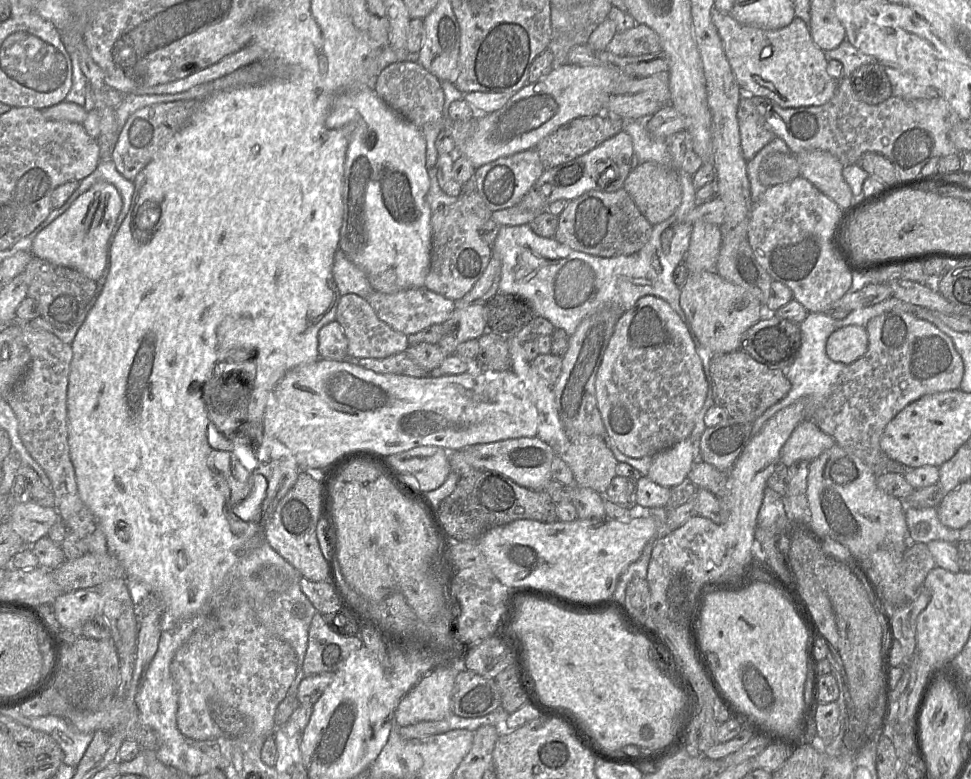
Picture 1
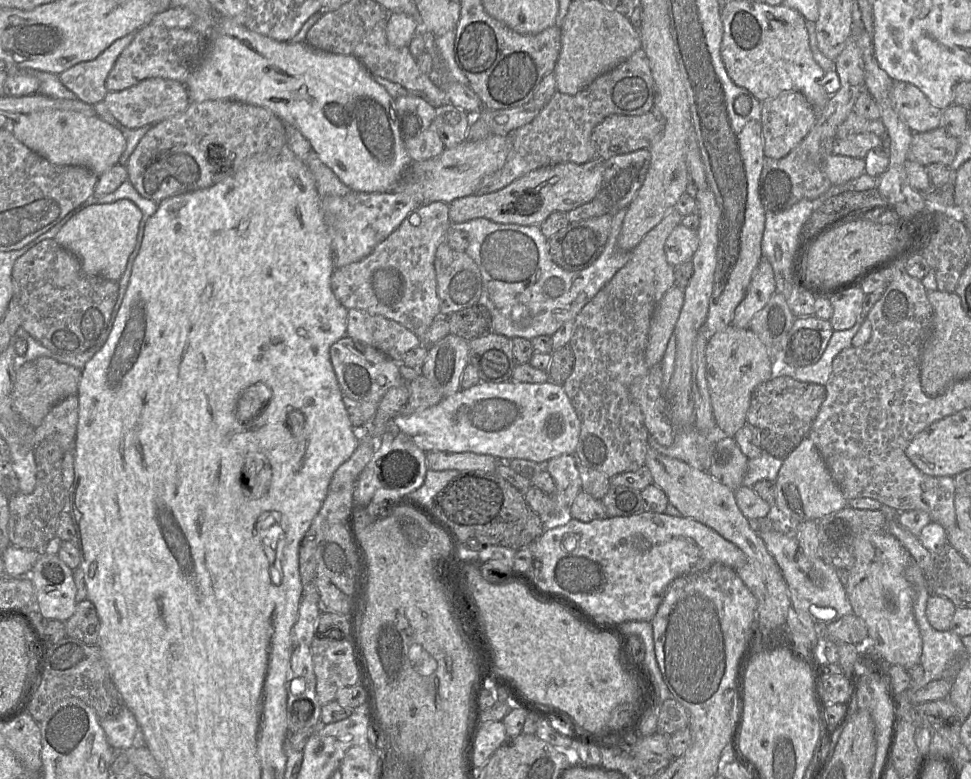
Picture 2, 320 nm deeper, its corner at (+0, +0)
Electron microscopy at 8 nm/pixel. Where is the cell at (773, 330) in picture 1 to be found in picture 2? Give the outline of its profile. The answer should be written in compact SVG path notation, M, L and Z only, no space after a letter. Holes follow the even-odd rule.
M815 315L796 317L784 339L784 361L791 369L816 363L834 332L830 320Z

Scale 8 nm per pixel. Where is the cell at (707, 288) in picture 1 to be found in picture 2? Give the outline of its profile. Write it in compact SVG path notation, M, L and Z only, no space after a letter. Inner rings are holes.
M731 324L715 333L708 340L705 355L706 378L716 425L722 435L733 437L747 423L754 389L777 372L767 348L749 328L740 329Z

